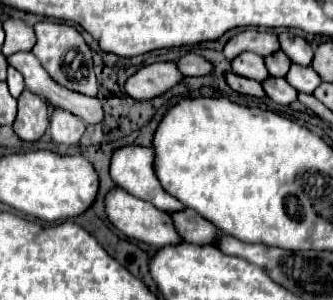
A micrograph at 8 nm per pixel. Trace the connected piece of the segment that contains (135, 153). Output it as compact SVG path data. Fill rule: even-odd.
M121 146L113 150L109 174L113 182L133 194L135 198L141 198L145 202L151 202L163 212L183 210L185 206L169 196L161 186L153 172L153 152L145 146ZM161 190L161 196L159 196Z

